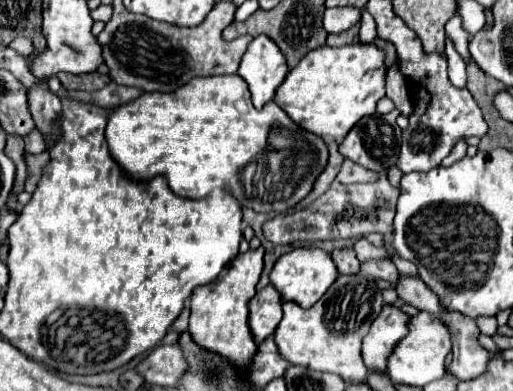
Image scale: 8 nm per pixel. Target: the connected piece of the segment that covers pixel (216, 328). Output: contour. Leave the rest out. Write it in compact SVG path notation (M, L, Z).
M263 245L257 249L249 249L241 255L237 255L215 281L207 285L199 285L191 295L191 319L189 319L189 333L199 345L203 345L209 351L221 353L237 367L247 367L251 363L251 357L257 351L257 343L253 341L253 335L249 333L247 325L247 303L255 295L255 285L259 281L261 269L263 269Z

